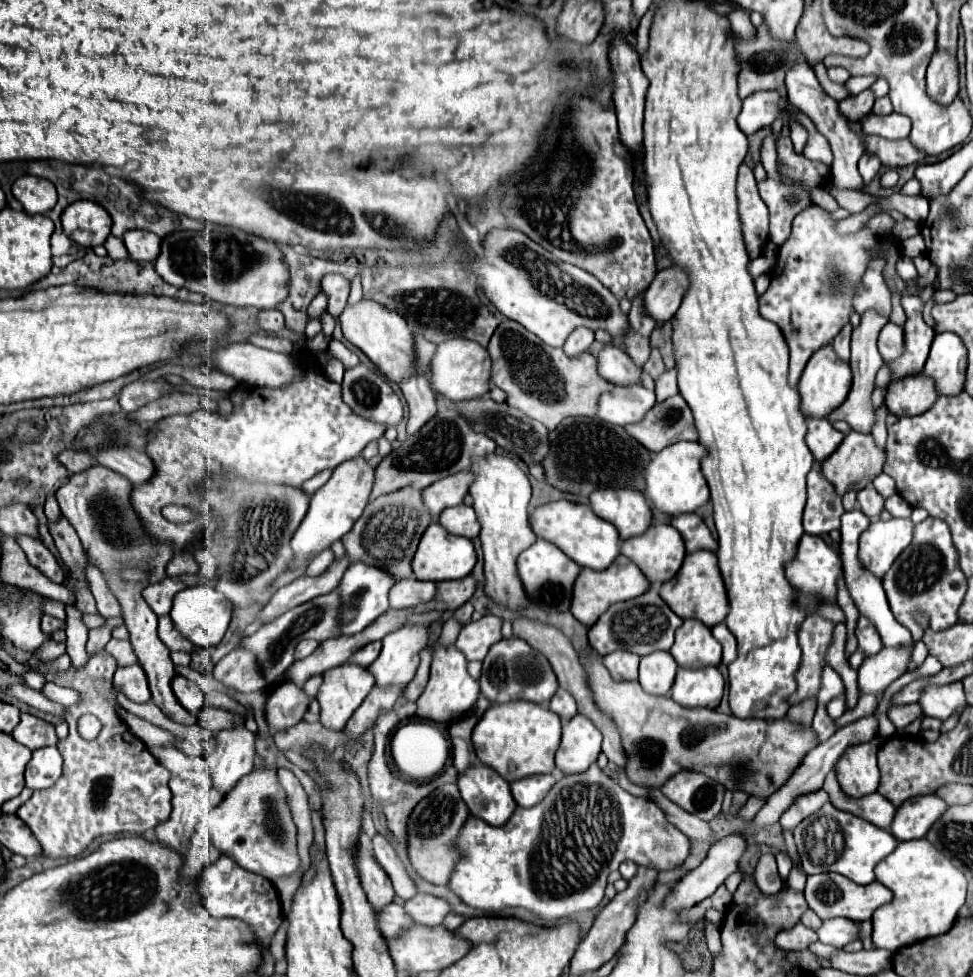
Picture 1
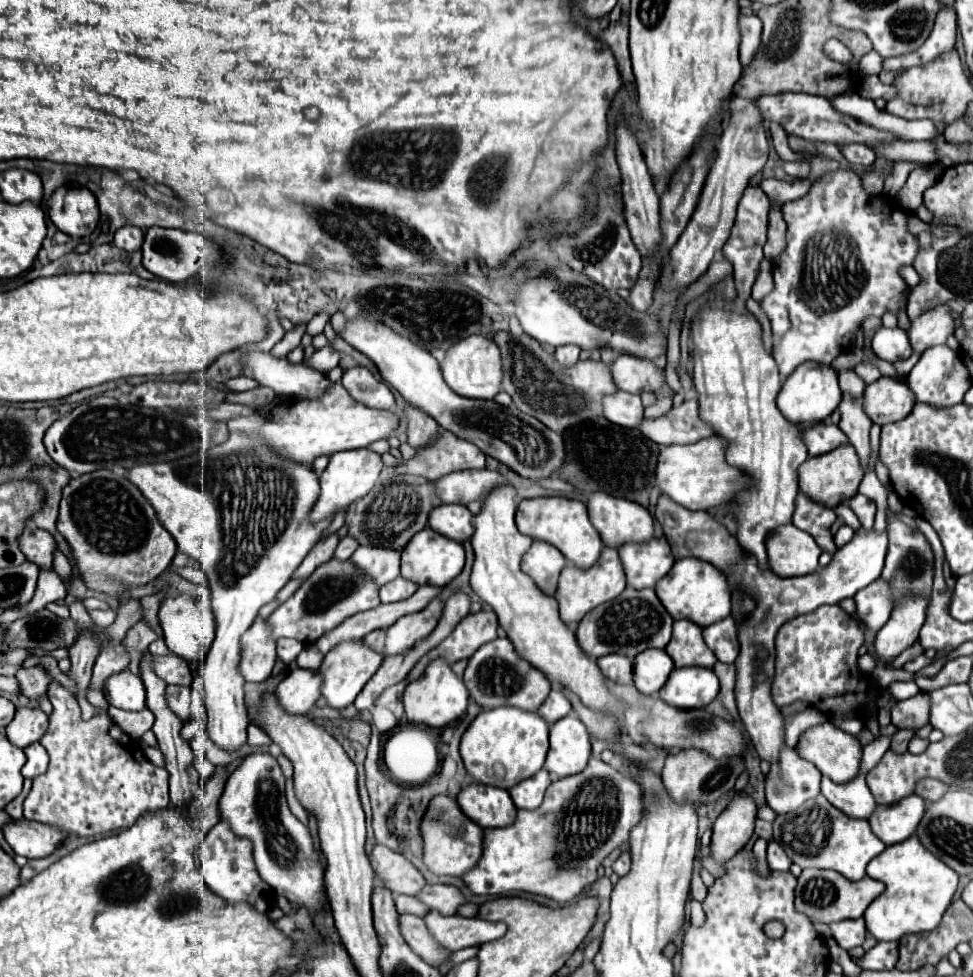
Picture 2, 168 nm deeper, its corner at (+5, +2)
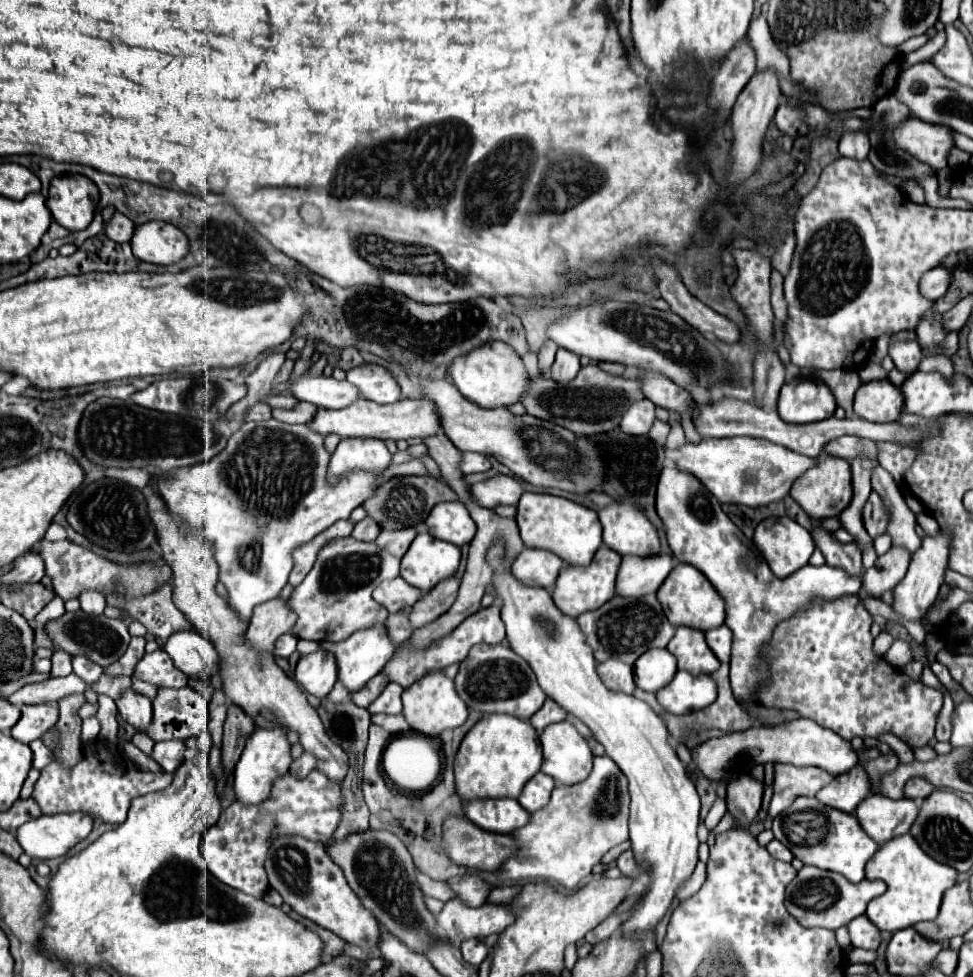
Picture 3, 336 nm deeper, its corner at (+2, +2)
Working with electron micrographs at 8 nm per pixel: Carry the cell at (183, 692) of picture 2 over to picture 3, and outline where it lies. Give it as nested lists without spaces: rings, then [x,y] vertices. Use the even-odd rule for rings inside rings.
[[[191,687],[159,689],[153,701],[153,721],[147,729],[153,741],[197,737],[209,723],[207,701]]]

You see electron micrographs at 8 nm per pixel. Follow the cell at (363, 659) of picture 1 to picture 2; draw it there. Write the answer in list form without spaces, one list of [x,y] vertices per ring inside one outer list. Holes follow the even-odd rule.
[[[378,629],[378,631],[374,631],[374,633],[370,633],[370,635],[364,637],[364,645],[380,653],[382,647],[384,647],[384,639],[386,639],[386,633],[382,629]]]

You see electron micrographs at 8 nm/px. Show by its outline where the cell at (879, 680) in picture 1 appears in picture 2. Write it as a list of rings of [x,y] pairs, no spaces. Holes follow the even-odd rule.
[[[906,597],[892,611],[888,623],[878,631],[874,641],[876,663],[888,665],[904,649],[918,641],[920,627],[926,619],[926,597]]]

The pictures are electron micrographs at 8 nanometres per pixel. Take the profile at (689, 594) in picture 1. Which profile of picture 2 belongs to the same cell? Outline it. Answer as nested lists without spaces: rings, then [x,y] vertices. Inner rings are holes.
[[[696,557],[678,559],[670,573],[656,583],[656,593],[674,619],[690,619],[700,627],[708,627],[716,621],[722,621],[732,611],[732,591],[726,575],[718,567]]]

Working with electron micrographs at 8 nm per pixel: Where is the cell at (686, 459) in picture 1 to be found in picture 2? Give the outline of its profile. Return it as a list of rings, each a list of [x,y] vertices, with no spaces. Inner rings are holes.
[[[712,435],[708,439],[700,439],[692,445],[670,445],[660,447],[658,465],[656,465],[656,489],[676,501],[686,509],[710,509],[720,503],[726,503],[734,497],[738,489],[746,489],[746,477],[742,471],[730,467],[724,459],[726,441]]]

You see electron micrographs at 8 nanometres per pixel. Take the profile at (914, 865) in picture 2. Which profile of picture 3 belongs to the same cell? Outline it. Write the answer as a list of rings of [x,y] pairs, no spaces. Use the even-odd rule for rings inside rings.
[[[901,835],[893,841],[887,841],[879,847],[879,851],[869,859],[869,865],[865,867],[867,879],[881,879],[887,883],[887,891],[873,901],[869,901],[865,915],[881,929],[881,931],[899,931],[913,927],[919,921],[931,921],[939,913],[939,905],[943,899],[943,893],[955,885],[957,871],[949,865],[941,865],[933,861],[929,855],[921,851],[917,841],[913,837]]]

